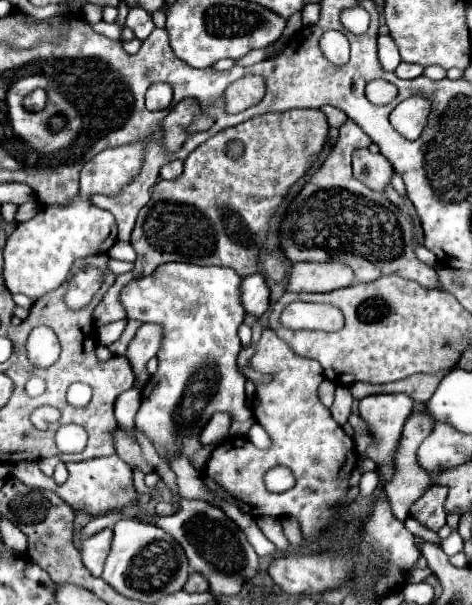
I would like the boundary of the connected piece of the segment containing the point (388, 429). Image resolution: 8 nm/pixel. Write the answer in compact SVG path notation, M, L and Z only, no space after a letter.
M374 394L374 396L366 396L360 400L358 410L360 410L360 418L368 424L370 434L374 438L374 444L370 448L366 448L364 452L358 452L360 460L372 460L378 468L378 474L382 478L382 482L390 482L394 472L396 472L396 450L398 450L398 442L402 436L402 428L406 418L410 416L414 408L414 400L408 394Z

